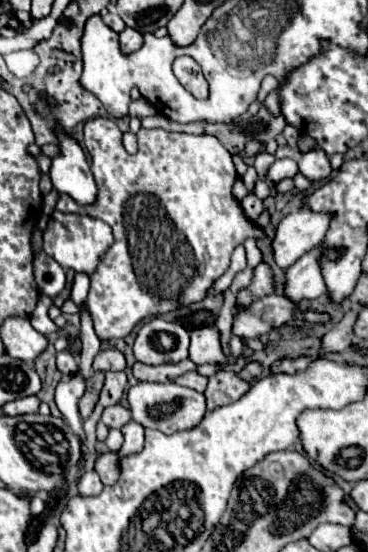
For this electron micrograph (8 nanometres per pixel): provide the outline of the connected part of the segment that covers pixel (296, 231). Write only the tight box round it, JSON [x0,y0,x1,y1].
[273,208,331,268]

